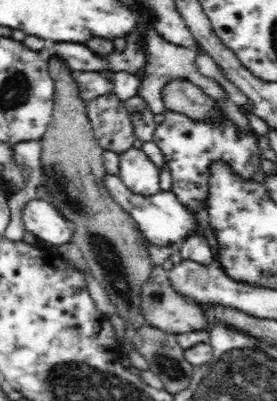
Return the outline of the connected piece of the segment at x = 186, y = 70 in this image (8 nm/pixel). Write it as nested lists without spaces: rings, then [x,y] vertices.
[[[146,24],[138,25],[147,41],[147,51],[149,51],[148,62],[144,66],[144,75],[140,79],[140,84],[137,90],[139,97],[143,97],[148,108],[154,113],[164,113],[164,101],[162,98],[163,86],[172,79],[185,78],[199,86],[207,95],[211,96],[217,103],[224,115],[231,121],[235,122],[237,128],[243,130],[251,130],[251,133],[255,131],[249,125],[249,120],[245,114],[241,113],[235,103],[227,96],[225,90],[221,87],[221,84],[217,83],[210,77],[205,77],[195,64],[197,51],[193,48],[181,47],[180,45],[173,45],[173,43],[167,43],[165,39],[161,39],[159,35]]]

